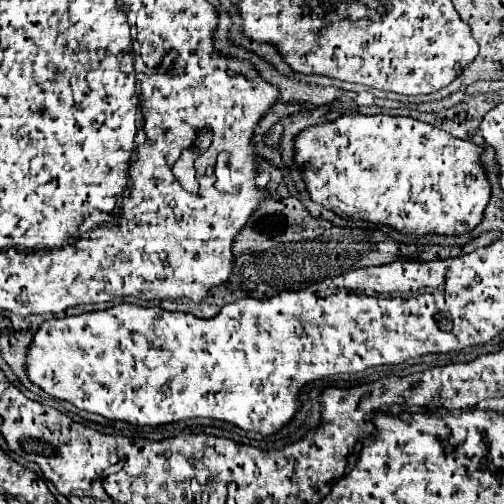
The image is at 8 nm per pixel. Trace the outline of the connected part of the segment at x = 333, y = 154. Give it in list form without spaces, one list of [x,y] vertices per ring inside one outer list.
[[[343,115],[331,123],[307,127],[295,139],[295,161],[303,171],[313,201],[333,209],[341,217],[367,219],[391,225],[405,233],[459,235],[471,231],[483,217],[491,187],[479,163],[481,147],[457,139],[443,129],[411,117],[389,115]]]

